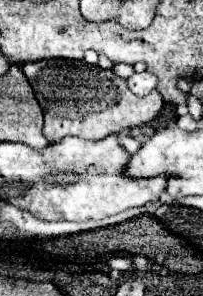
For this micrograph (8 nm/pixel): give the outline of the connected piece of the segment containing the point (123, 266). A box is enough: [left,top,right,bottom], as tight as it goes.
[107,256,133,273]

